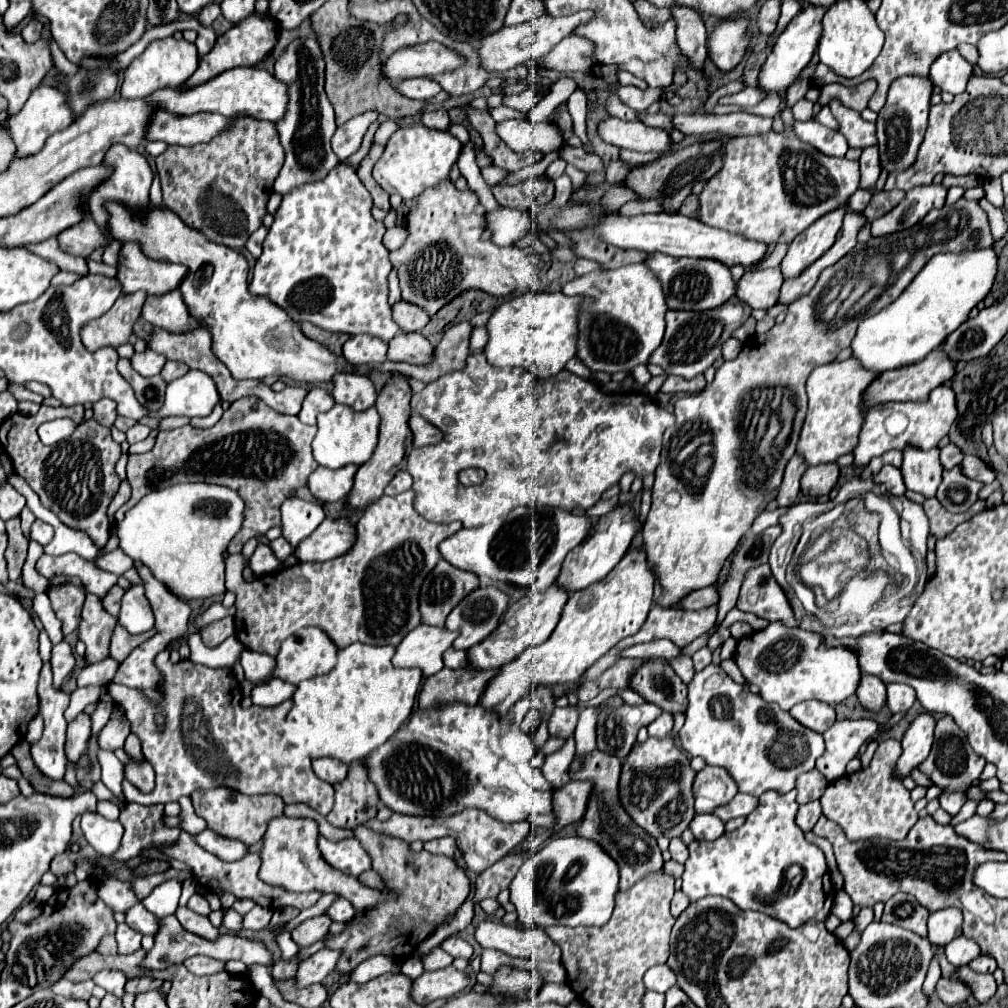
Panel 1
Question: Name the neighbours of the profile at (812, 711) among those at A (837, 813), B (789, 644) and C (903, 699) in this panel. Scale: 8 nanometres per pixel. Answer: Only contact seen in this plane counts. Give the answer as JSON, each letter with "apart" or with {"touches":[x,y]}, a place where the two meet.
{"A":"apart","B":{"touches":[812,699]},"C":"apart"}

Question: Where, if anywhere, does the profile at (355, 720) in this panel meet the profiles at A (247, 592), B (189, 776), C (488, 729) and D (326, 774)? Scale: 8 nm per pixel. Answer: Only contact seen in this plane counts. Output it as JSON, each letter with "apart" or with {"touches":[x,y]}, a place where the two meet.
{"A":{"touches":[368,643]},"B":{"touches":[289,740]},"C":{"touches":[391,736]},"D":{"touches":[332,757]}}

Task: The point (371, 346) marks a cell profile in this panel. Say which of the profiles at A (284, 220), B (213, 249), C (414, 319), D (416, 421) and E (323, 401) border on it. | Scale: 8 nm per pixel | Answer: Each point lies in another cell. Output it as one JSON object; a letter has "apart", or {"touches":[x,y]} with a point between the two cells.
{"A":{"touches":[370,335]},"B":{"touches":[346,361]},"C":"apart","D":"apart","E":"apart"}

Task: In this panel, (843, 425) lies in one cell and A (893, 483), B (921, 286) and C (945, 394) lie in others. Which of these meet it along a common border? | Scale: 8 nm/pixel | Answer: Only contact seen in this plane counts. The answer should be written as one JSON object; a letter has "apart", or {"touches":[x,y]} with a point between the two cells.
{"A":"apart","B":{"touches":[863,366]},"C":{"touches":[859,433]}}

